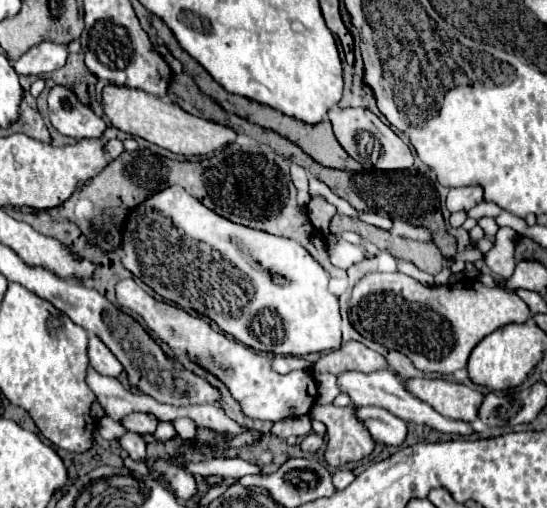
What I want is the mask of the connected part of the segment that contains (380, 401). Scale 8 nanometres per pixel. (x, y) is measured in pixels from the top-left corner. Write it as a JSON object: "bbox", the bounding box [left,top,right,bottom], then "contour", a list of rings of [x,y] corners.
{"bbox":[338,369,472,435],"contour":[[[380,369],[380,371],[372,371],[372,373],[358,373],[358,371],[350,371],[350,373],[342,373],[338,375],[338,387],[342,393],[348,393],[354,401],[354,405],[376,405],[382,409],[388,409],[390,413],[394,413],[396,417],[404,419],[404,421],[414,421],[414,423],[424,423],[432,429],[438,429],[442,433],[460,433],[460,435],[468,435],[472,431],[470,423],[462,423],[462,421],[452,421],[442,417],[440,413],[436,413],[428,403],[420,401],[418,397],[414,397],[404,383],[398,381],[398,377],[388,371],[388,369]]]}

